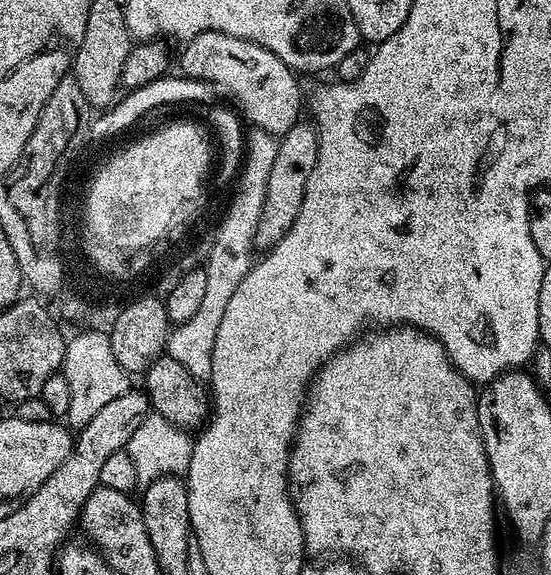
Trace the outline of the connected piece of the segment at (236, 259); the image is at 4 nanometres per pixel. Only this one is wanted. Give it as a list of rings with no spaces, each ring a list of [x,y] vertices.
[[[226,215],[225,223],[222,223],[218,232],[217,244],[214,246],[214,256],[204,266],[206,269],[206,285],[204,299],[200,301],[196,314],[188,318],[188,322],[177,325],[166,339],[165,355],[171,356],[188,374],[192,374],[199,382],[209,381],[212,374],[212,346],[216,346],[216,334],[220,330],[220,321],[224,319],[224,309],[228,306],[232,294],[236,294],[236,286],[244,282],[252,267],[252,253],[247,250],[248,240],[254,240],[254,236],[242,238],[244,224],[236,224],[232,216]]]

